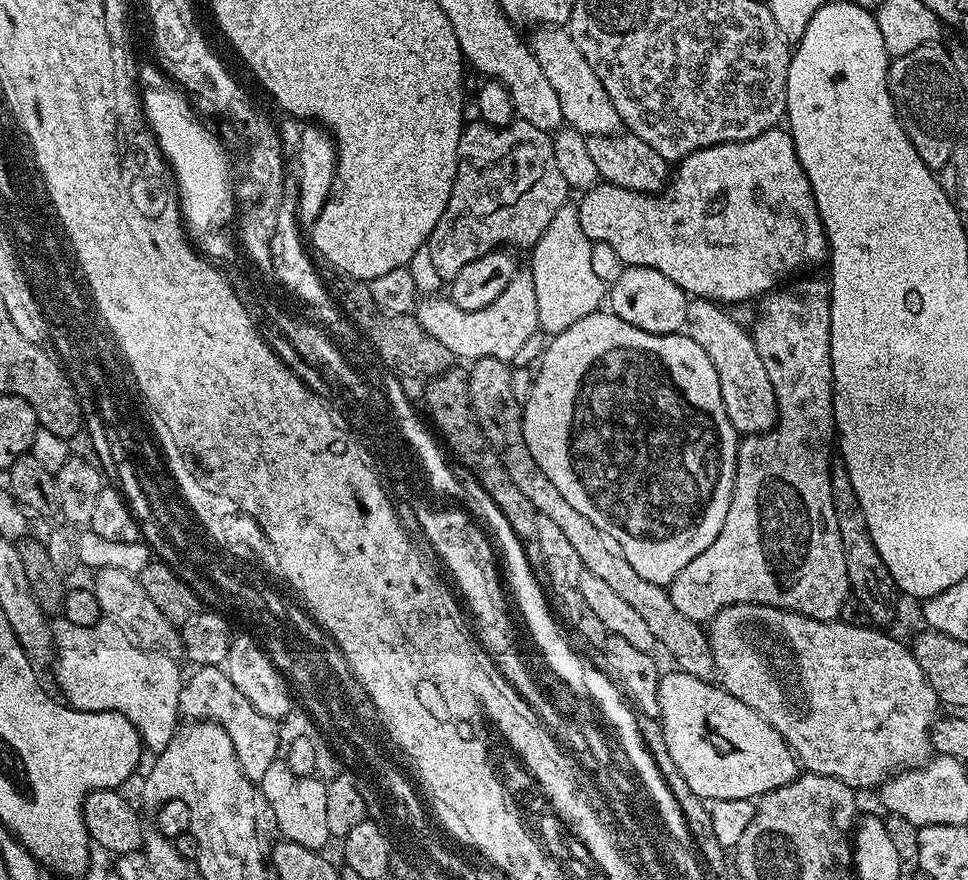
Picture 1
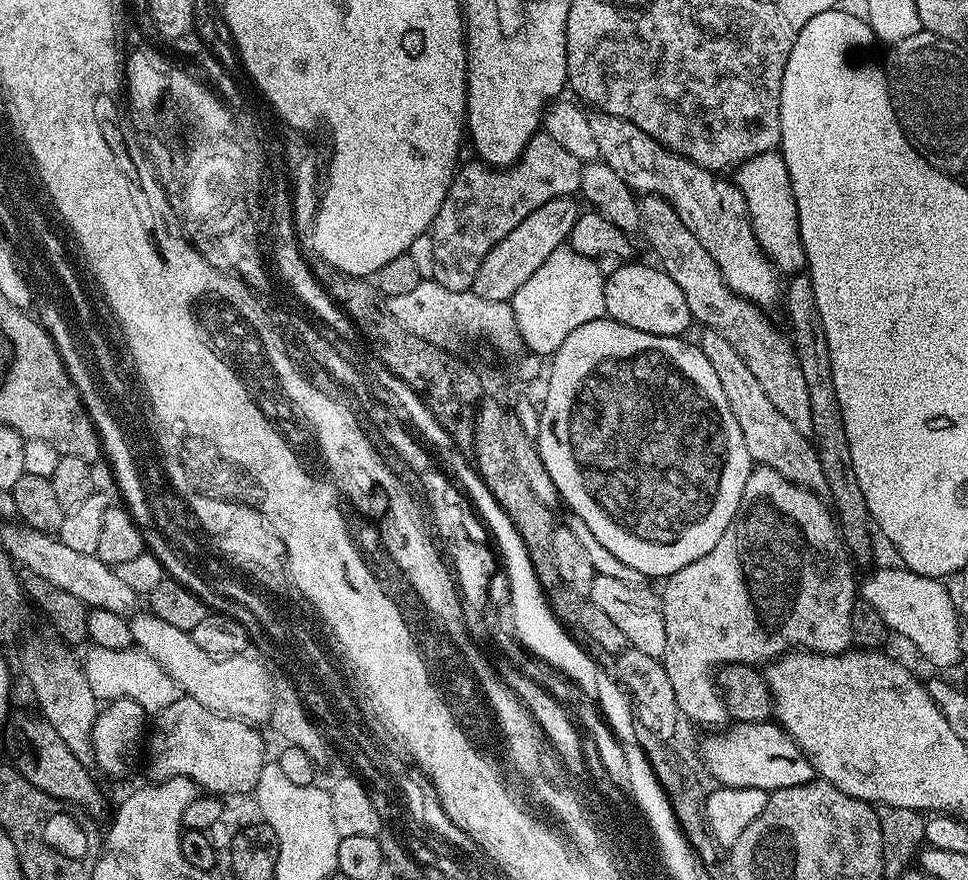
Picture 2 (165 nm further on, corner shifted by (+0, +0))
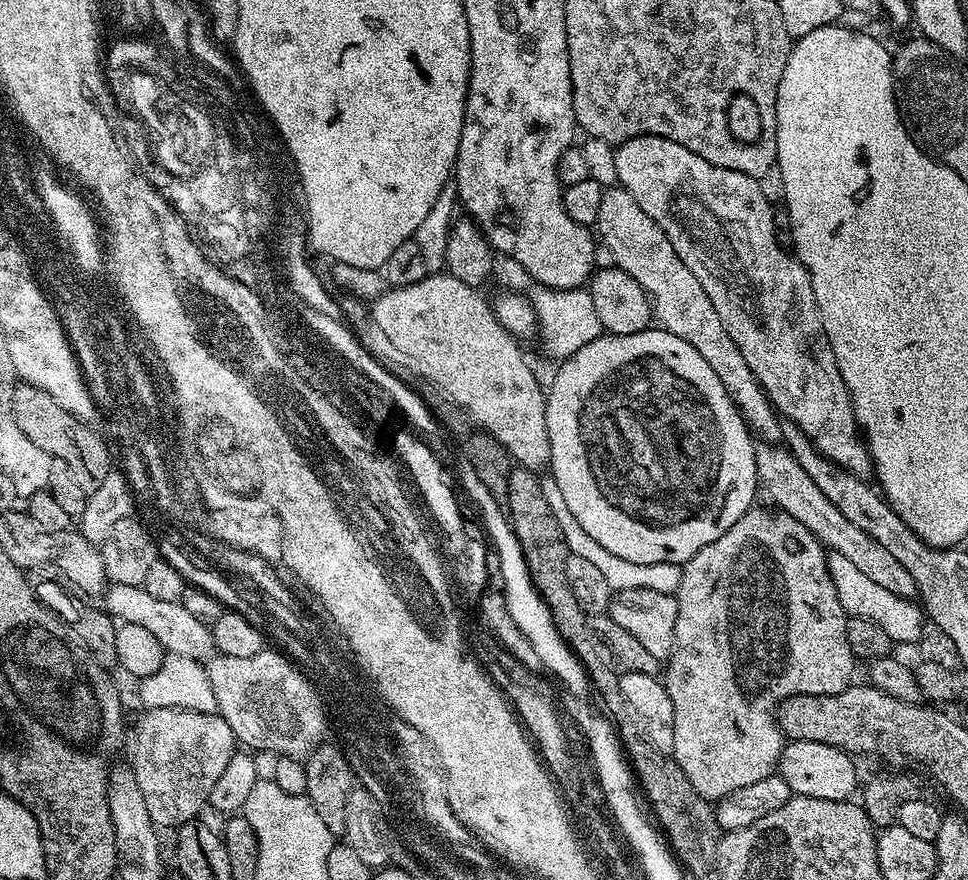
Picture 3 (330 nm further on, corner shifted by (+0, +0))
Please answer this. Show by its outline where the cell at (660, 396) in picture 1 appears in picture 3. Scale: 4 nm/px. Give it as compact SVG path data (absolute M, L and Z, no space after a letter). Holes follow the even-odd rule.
M649 326L638 334L622 334L614 336L602 334L594 342L586 342L582 350L568 357L559 365L556 377L552 380L552 389L546 392L546 430L550 434L550 474L554 482L558 482L558 490L562 490L562 498L574 518L578 518L578 526L598 542L598 546L606 546L610 554L618 554L618 558L626 558L626 562L670 562L685 565L702 546L710 546L710 542L718 542L742 514L753 507L752 500L758 493L756 478L756 444L753 433L744 423L740 409L730 398L726 386L718 382L718 374L710 370L706 358L690 346L690 342L682 342L674 334L664 331L659 326Z

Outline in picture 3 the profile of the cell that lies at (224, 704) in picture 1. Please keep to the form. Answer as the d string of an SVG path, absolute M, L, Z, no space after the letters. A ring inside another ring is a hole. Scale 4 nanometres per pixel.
M149 708L143 713L140 729L136 732L136 749L132 752L130 767L138 778L138 786L142 789L142 798L146 798L146 810L150 810L150 818L157 829L175 830L182 824L197 819L196 816L208 804L210 790L214 790L214 782L226 770L232 756L238 751L238 741L234 730L216 712L195 712L185 708Z

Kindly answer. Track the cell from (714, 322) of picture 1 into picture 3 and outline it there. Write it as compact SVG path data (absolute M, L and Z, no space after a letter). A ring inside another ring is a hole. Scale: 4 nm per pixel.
M772 442L756 444L756 478L759 487L763 491L765 488L769 498L773 500L769 501L779 511L790 514L790 518L802 522L802 526L806 526L806 530L810 530L810 534L814 534L814 538L820 541L825 549L842 554L842 558L849 560L877 586L890 590L890 594L898 594L907 600L916 596L914 578L910 578L910 573L881 544L874 542L874 538L870 538L866 530L854 526L850 518L845 518L840 513L838 506L834 506L834 502L830 502L830 498L826 498L826 494L822 494L822 490L814 486L814 478L810 478L810 474L806 474L806 470L798 466L798 462L786 447L777 446Z

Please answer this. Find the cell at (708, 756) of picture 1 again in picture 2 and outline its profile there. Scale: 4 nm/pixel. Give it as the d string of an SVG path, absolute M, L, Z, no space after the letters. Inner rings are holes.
M733 723L705 736L708 737L700 748L700 756L717 785L726 788L761 788L771 794L777 788L802 786L814 778L812 763L779 723Z

